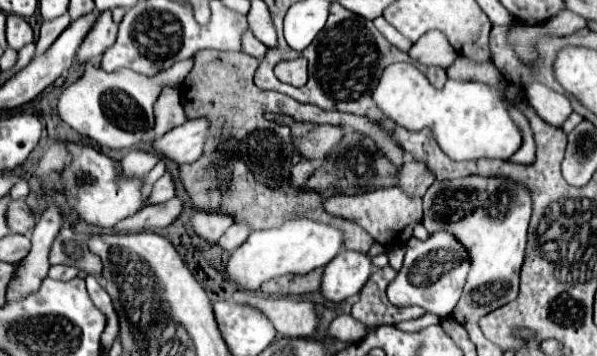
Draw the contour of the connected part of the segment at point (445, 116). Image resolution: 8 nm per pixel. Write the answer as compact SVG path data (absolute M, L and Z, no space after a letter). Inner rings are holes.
M405 62L387 66L373 90L373 102L387 118L409 132L431 126L441 150L453 160L507 160L521 146L521 132L509 118L505 102L513 104L519 96L521 88L509 82L505 88L491 88L481 82L447 80L445 88L437 90L413 64Z

